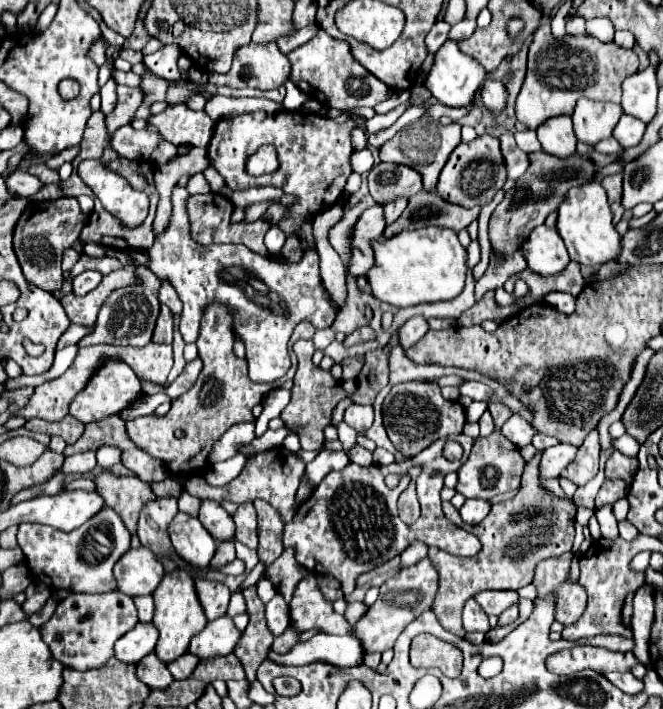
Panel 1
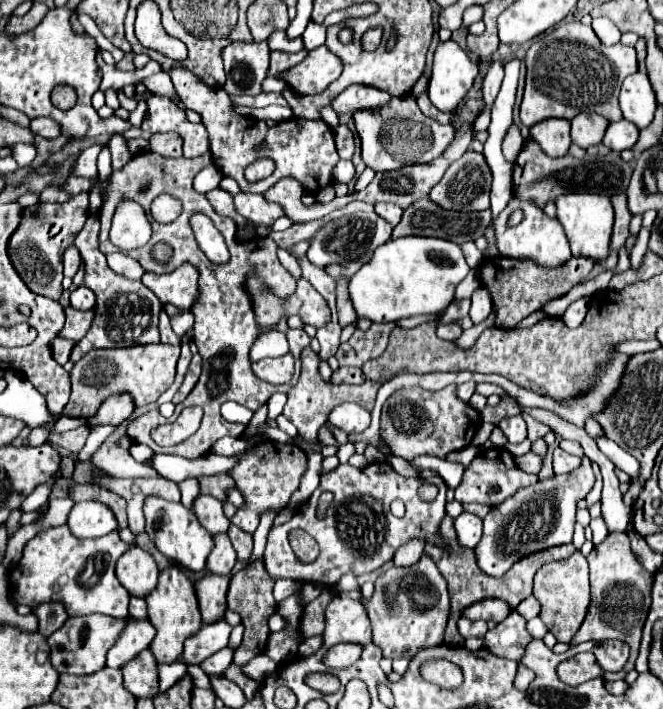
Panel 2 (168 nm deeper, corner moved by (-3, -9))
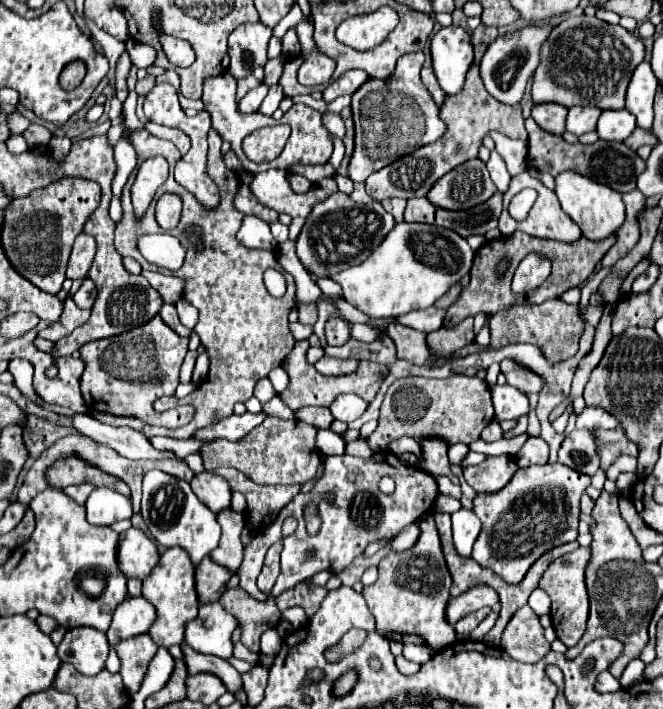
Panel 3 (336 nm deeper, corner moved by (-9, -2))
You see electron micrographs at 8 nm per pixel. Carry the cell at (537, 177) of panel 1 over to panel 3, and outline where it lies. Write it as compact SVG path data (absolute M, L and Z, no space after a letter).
M531 117L525 119L527 133L529 133L529 153L527 153L527 167L535 171L547 171L553 177L557 177L561 171L577 171L593 181L601 181L607 187L613 187L619 193L627 193L635 189L637 175L645 169L645 161L629 149L625 143L613 143L613 141L597 141L593 145L575 143L569 145L557 135L549 135L543 131Z

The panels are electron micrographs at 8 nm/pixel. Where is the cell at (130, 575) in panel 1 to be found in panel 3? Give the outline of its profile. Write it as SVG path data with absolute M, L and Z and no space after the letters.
M129 529L125 533L125 541L123 541L123 535L121 535L121 541L119 541L119 569L123 571L123 575L127 579L147 579L147 575L151 575L153 567L159 563L159 551L155 547L155 543L139 529Z

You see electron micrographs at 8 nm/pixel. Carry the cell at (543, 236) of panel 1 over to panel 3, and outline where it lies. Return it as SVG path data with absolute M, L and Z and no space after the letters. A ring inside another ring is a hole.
M523 171L523 173L519 173L519 175L515 175L515 177L511 179L509 191L507 191L505 197L503 197L503 213L501 213L501 217L499 217L499 231L501 231L503 235L513 235L513 231L523 231L523 233L527 233L527 235L543 237L543 239L553 239L553 241L559 241L559 243L573 243L573 241L577 241L577 239L581 237L579 227L573 223L573 219L569 219L567 213L563 213L559 201L557 201L557 195L555 195L553 191L549 191L539 179L531 177L527 171ZM525 187L533 187L533 189L539 193L539 197L537 197L533 209L529 211L529 217L527 217L525 221L517 223L517 221L513 221L513 219L509 217L507 205L509 205L509 201L513 199L513 195L517 195L517 193L519 193L521 189L525 189Z

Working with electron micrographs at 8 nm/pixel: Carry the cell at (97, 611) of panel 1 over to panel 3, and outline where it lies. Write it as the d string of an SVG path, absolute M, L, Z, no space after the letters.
M93 627L69 629L57 647L63 663L71 663L83 675L97 675L107 661L109 643L105 631Z

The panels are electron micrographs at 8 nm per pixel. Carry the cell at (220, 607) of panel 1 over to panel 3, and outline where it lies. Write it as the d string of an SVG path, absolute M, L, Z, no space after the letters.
M205 557L197 567L195 567L195 589L199 595L201 603L213 603L217 601L225 589L227 581L231 579L231 571L213 563L211 557Z

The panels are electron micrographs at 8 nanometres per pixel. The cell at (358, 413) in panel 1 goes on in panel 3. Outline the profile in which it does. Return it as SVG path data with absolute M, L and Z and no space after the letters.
M339 395L329 409L335 419L351 423L351 421L359 419L367 411L367 407L369 407L369 403L365 399L361 399L359 395Z

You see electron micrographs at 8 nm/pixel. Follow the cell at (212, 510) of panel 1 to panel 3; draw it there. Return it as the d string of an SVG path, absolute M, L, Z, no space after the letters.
M205 471L201 475L195 475L191 481L191 489L199 497L199 501L205 503L213 513L221 513L231 505L229 483L225 483L225 479L215 473Z

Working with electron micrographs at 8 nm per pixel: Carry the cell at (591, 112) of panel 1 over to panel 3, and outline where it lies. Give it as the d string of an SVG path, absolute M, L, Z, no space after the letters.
M569 107L567 131L571 131L577 137L589 131L595 131L599 115L601 115L601 109L597 107Z

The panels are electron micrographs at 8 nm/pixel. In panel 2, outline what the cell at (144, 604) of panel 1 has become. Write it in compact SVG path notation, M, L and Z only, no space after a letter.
M131 596L131 600L129 600L129 614L135 616L135 618L145 618L145 614L147 614L145 600L137 598L137 596Z

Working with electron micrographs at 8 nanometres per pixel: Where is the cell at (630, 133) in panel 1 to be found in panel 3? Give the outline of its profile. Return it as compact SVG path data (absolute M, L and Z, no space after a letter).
M627 109L621 111L603 111L597 123L597 133L603 141L625 141L637 123Z

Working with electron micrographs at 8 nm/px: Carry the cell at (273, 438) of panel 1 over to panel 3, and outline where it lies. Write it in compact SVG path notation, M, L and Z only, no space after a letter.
M75 413L71 415L71 427L75 427L79 433L95 437L97 443L105 443L107 447L115 449L127 459L177 459L173 451L159 451L155 449L145 435L131 427L111 427L97 419L91 419L87 413Z

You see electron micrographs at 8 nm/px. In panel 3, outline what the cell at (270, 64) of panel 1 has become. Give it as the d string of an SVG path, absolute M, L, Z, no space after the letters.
M263 23L239 25L229 35L229 73L235 79L243 79L253 73L255 67L265 67L267 63L267 43L273 31Z

